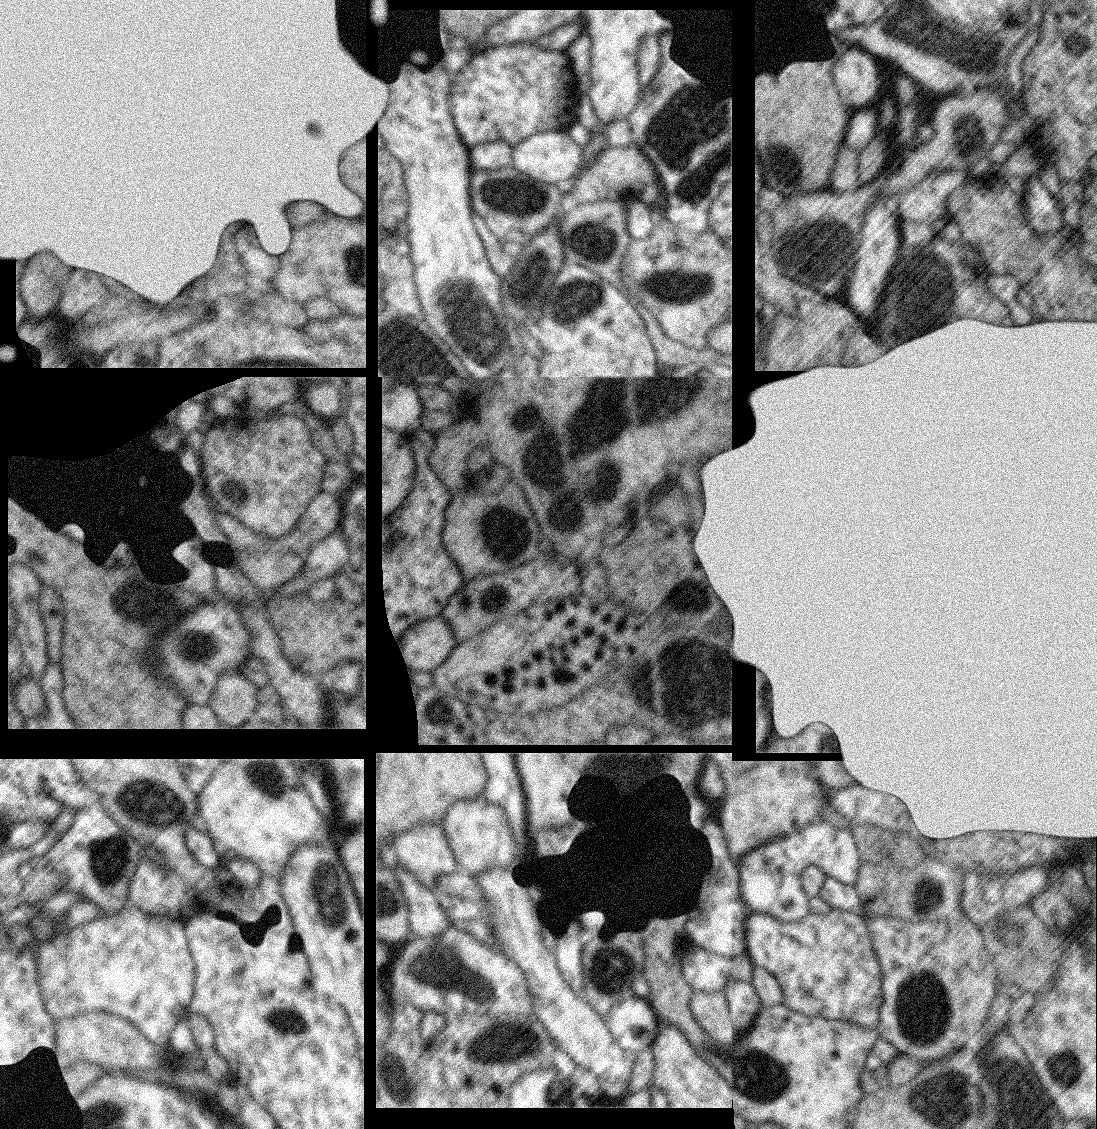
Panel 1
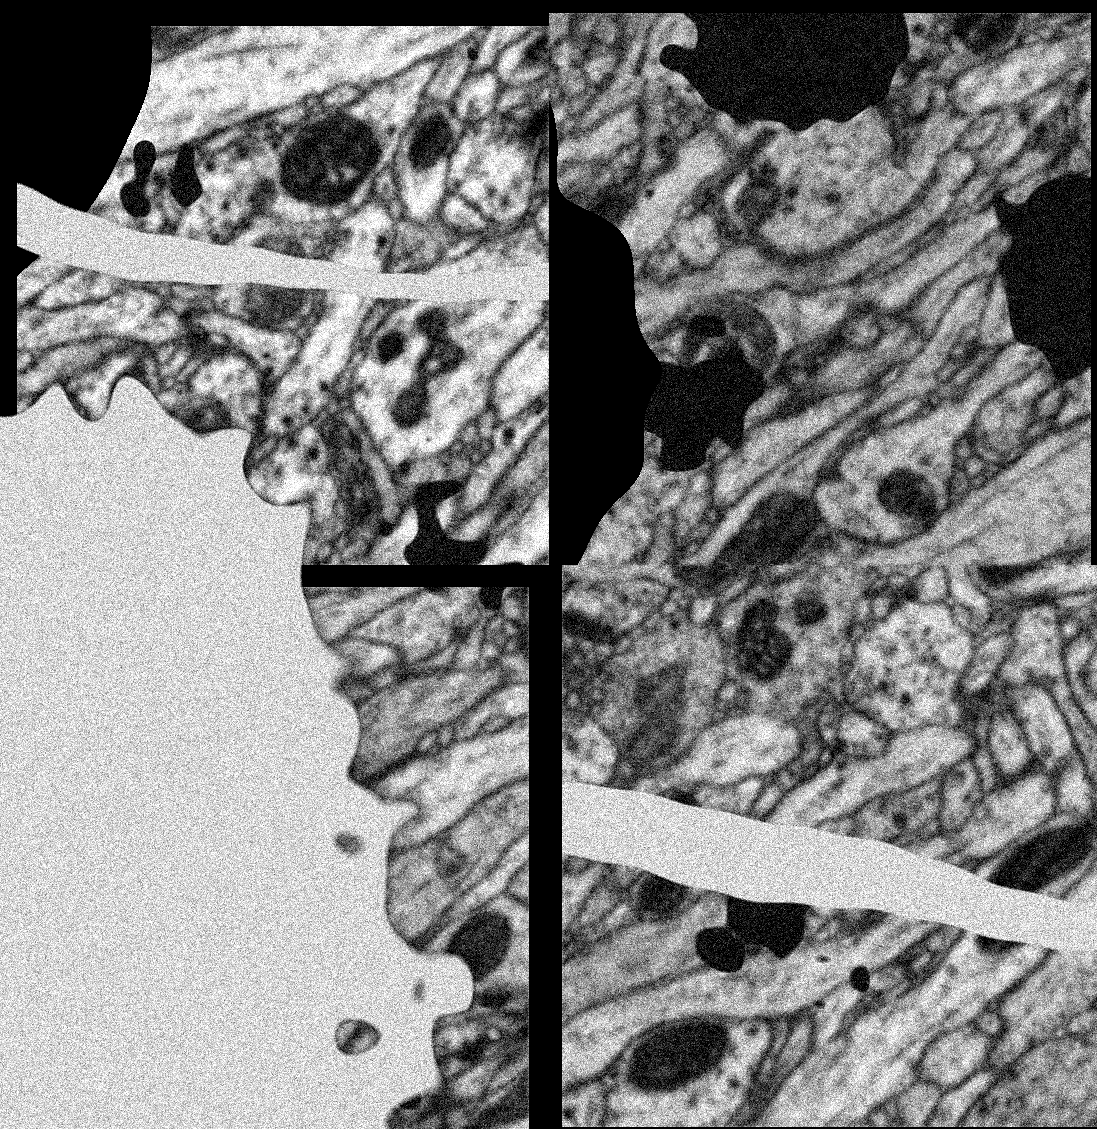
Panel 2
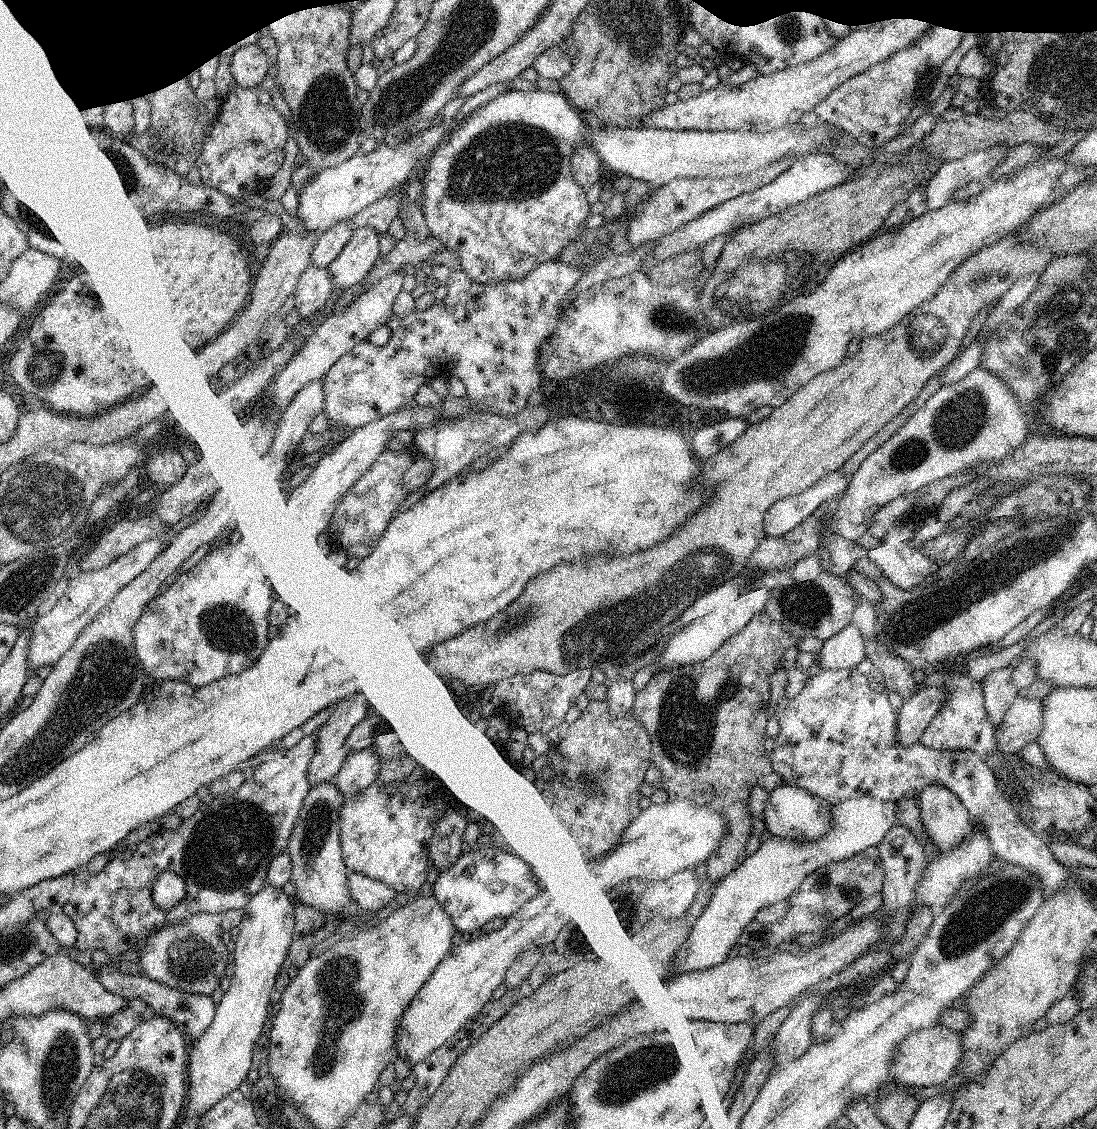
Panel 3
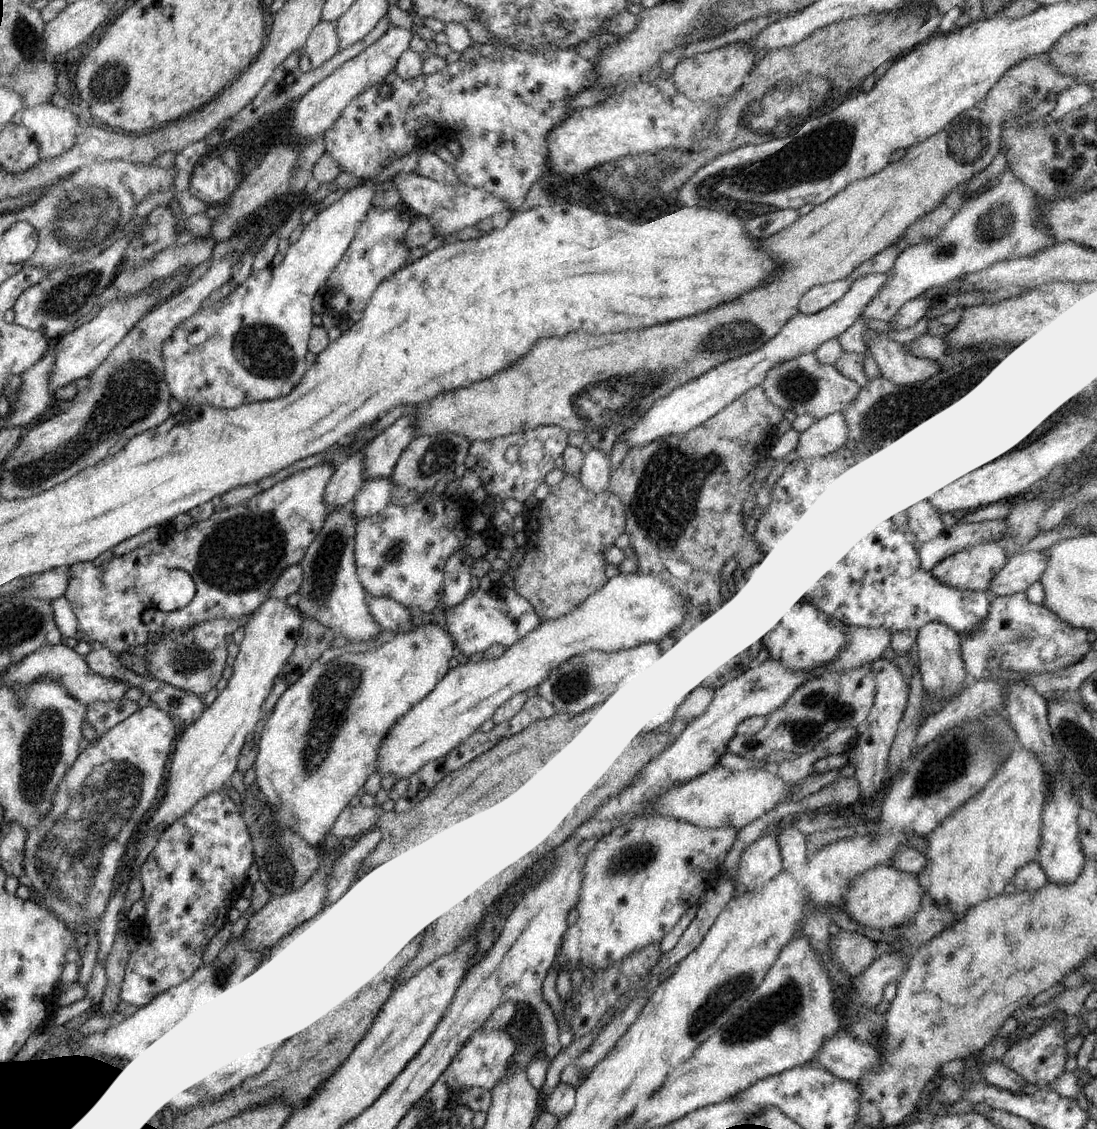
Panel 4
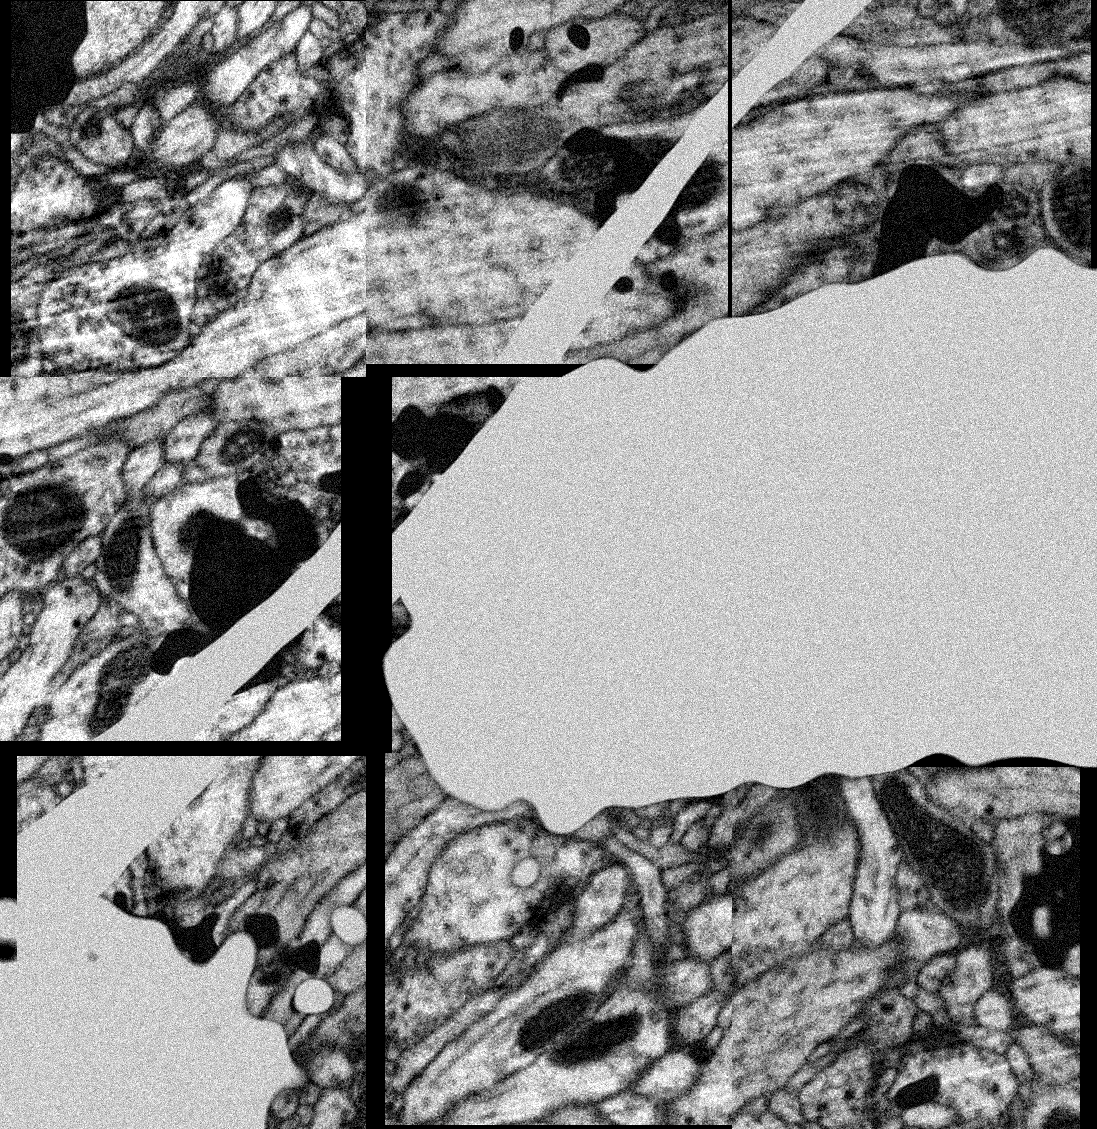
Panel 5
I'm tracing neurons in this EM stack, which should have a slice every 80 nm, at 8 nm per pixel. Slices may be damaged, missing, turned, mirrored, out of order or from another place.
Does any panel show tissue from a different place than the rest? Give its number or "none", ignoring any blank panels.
1

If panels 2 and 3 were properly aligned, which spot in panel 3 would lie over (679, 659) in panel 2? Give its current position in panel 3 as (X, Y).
(610, 740)

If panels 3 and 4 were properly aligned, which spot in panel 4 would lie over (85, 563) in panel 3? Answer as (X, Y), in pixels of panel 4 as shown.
(125, 279)

